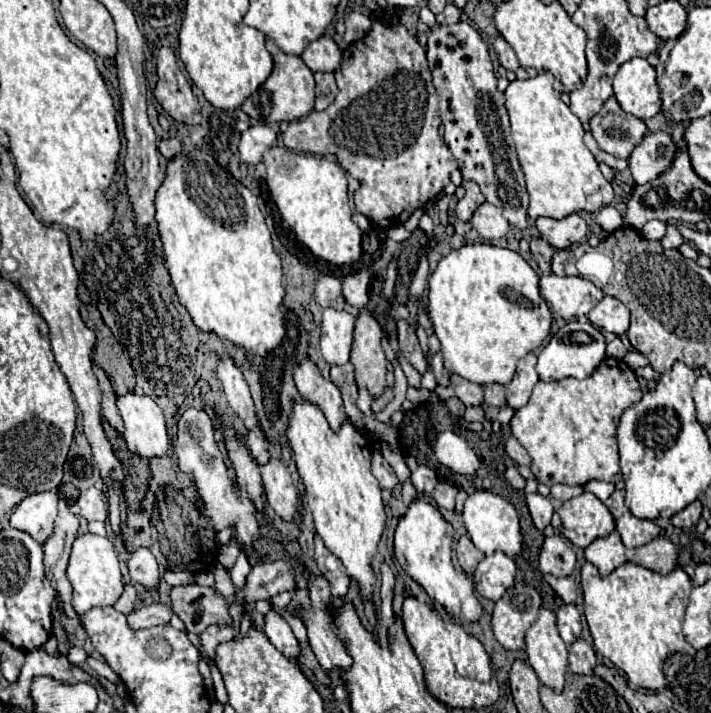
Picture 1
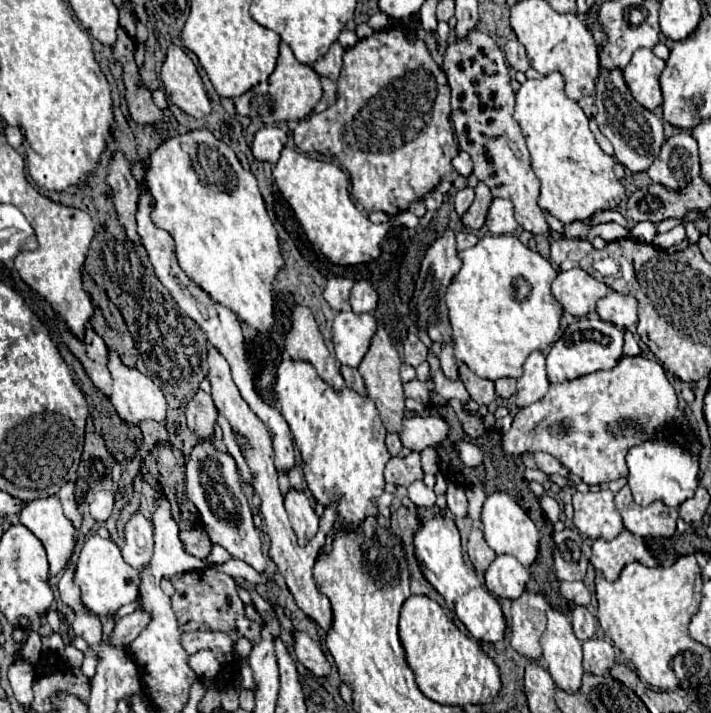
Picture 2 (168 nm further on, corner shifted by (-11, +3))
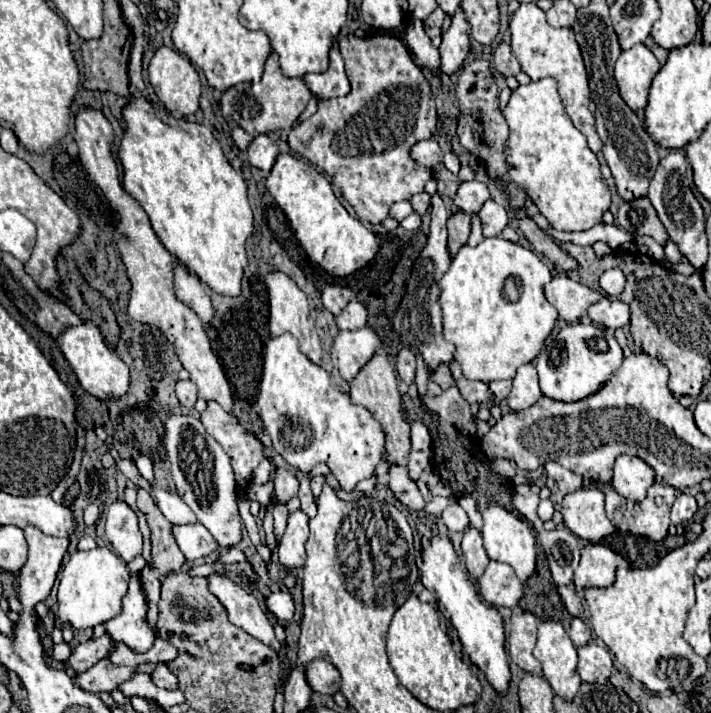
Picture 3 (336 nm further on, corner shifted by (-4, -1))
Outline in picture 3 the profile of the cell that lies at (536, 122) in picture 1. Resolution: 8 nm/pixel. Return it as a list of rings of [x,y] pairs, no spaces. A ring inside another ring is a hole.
[[[542,78],[512,90],[510,102],[504,108],[510,126],[510,174],[556,230],[582,232],[602,222],[612,196],[602,178],[596,154],[588,148],[586,136],[574,128],[556,86],[554,78]]]

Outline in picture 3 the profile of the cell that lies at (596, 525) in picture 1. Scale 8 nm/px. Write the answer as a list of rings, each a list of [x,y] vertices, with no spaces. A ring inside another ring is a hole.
[[[582,488],[566,494],[562,516],[572,534],[594,544],[616,532],[604,512],[604,494],[598,488]]]

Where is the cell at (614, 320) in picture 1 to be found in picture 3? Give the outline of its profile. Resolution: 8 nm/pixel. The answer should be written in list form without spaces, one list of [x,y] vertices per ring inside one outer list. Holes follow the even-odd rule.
[[[602,298],[588,308],[588,316],[592,318],[594,324],[616,330],[630,322],[630,306],[620,300]]]

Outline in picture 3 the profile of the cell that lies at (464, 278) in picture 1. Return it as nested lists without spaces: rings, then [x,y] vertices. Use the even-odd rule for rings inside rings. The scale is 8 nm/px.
[[[500,236],[484,238],[474,248],[462,246],[458,250],[448,272],[440,280],[440,306],[444,314],[444,338],[456,346],[454,360],[460,362],[462,374],[468,380],[492,382],[514,378],[522,364],[532,362],[540,354],[544,340],[558,320],[556,308],[544,296],[544,284],[550,282],[550,278],[548,266],[534,252]]]

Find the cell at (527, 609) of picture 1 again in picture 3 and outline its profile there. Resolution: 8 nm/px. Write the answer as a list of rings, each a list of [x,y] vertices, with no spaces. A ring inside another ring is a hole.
[[[518,610],[510,618],[510,658],[514,664],[518,664],[524,672],[540,674],[540,662],[532,656],[534,644],[536,644],[536,624],[538,618],[532,612]]]

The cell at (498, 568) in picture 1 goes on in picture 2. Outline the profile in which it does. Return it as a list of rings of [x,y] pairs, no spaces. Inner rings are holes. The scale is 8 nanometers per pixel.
[[[507,554],[497,556],[491,562],[489,570],[485,572],[487,590],[493,596],[509,598],[509,600],[515,600],[523,594],[527,580],[529,580],[529,570],[521,566],[515,556],[507,556]]]

